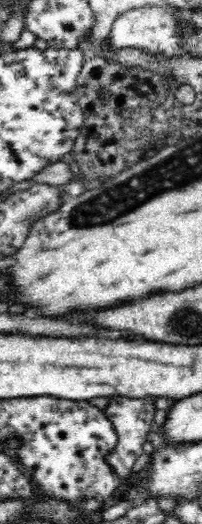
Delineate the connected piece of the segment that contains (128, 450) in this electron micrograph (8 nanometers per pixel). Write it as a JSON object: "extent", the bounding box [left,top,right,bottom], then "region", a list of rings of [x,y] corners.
{"extent":[104,397,158,481],"region":[[[112,397],[109,405],[104,410],[108,420],[114,425],[119,438],[113,453],[107,457],[107,462],[116,470],[122,481],[127,481],[133,476],[137,466],[144,459],[142,445],[146,443],[148,433],[158,425],[158,420],[154,415],[155,411],[158,411],[155,402],[156,398],[152,397],[143,399]]]}

